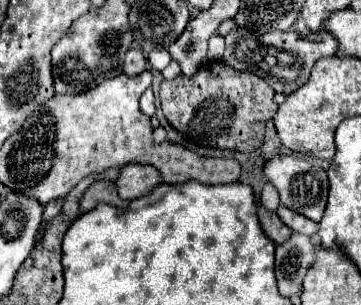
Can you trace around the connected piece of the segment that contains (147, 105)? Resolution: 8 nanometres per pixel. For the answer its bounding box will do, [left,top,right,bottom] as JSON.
[140,89,156,115]

